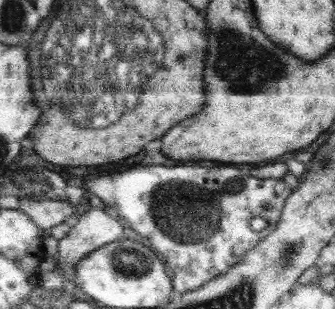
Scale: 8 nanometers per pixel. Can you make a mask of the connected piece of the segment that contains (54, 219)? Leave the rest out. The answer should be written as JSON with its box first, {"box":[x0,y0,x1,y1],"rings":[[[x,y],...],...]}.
{"box":[19,199,75,229],"rings":[[[19,199],[19,211],[24,211],[31,219],[32,222],[39,226],[39,229],[51,229],[64,222],[68,216],[75,214],[75,207],[69,202],[69,200],[43,200],[34,201],[31,199]]]}

